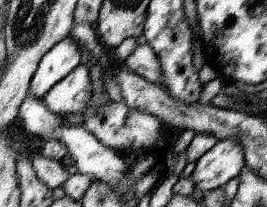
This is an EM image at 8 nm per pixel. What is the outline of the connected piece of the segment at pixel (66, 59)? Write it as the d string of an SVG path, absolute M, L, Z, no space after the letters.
M68 35L62 42L58 42L48 50L29 84L29 92L32 92L38 100L43 100L47 91L58 84L59 80L66 78L74 68L80 64L82 54L76 38Z

